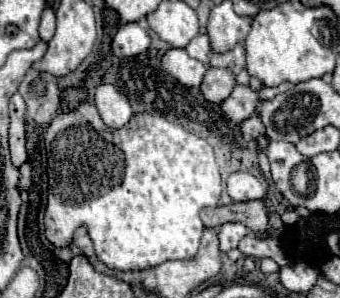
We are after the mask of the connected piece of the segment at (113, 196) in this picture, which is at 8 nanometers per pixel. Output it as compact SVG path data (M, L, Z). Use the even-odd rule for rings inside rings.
M81 102L75 110L61 112L51 120L45 130L45 150L49 176L45 236L53 246L67 248L75 228L85 224L97 258L115 270L145 270L167 260L195 256L205 228L199 212L205 206L217 206L221 196L213 148L203 138L153 114L135 114L121 130L113 130L103 124L95 104Z

